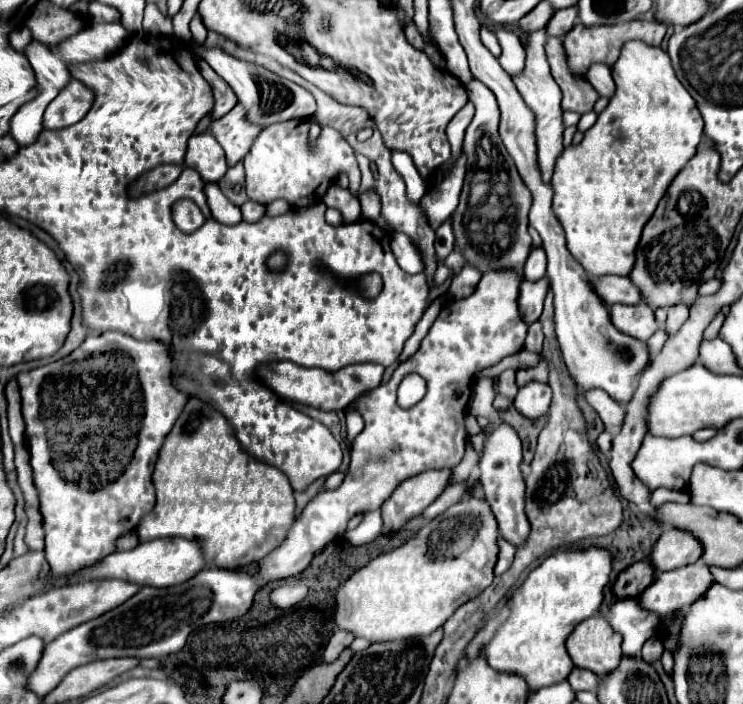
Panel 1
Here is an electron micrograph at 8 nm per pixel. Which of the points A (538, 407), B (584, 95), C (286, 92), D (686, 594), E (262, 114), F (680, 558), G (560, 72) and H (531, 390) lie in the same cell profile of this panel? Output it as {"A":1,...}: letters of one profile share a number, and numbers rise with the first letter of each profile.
{"A":1,"B":2,"C":3,"D":4,"E":3,"F":5,"G":2,"H":1}

